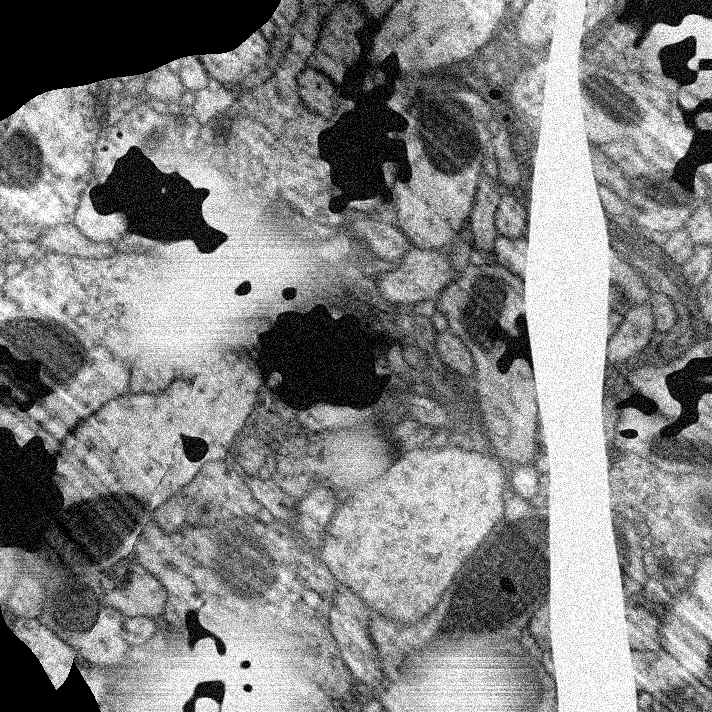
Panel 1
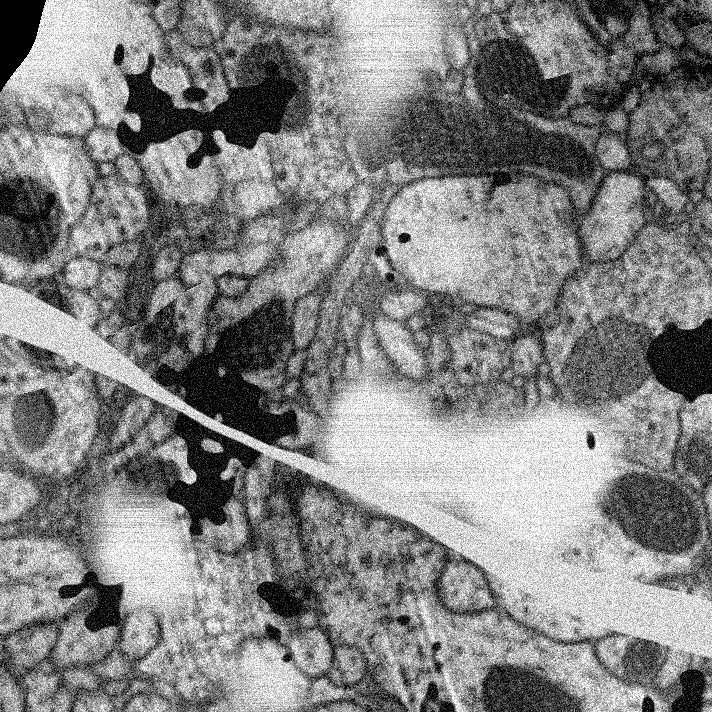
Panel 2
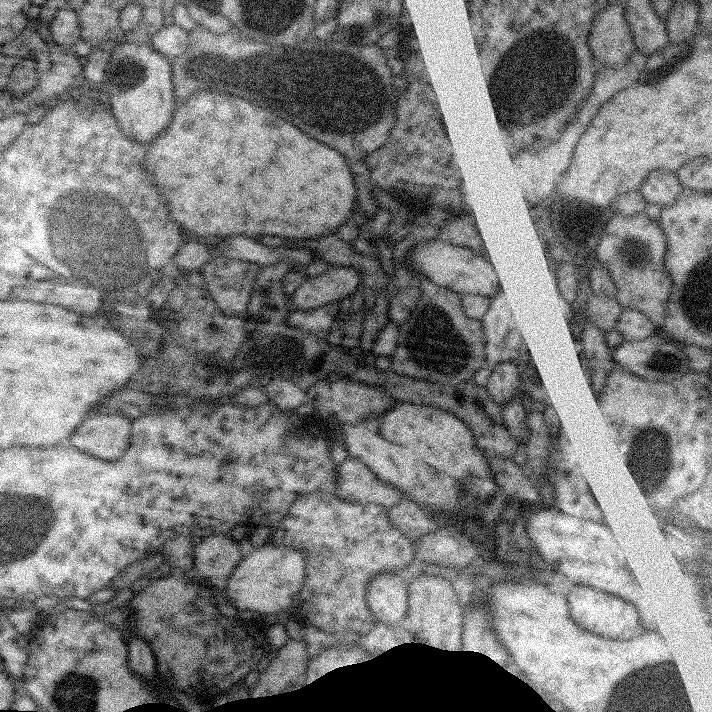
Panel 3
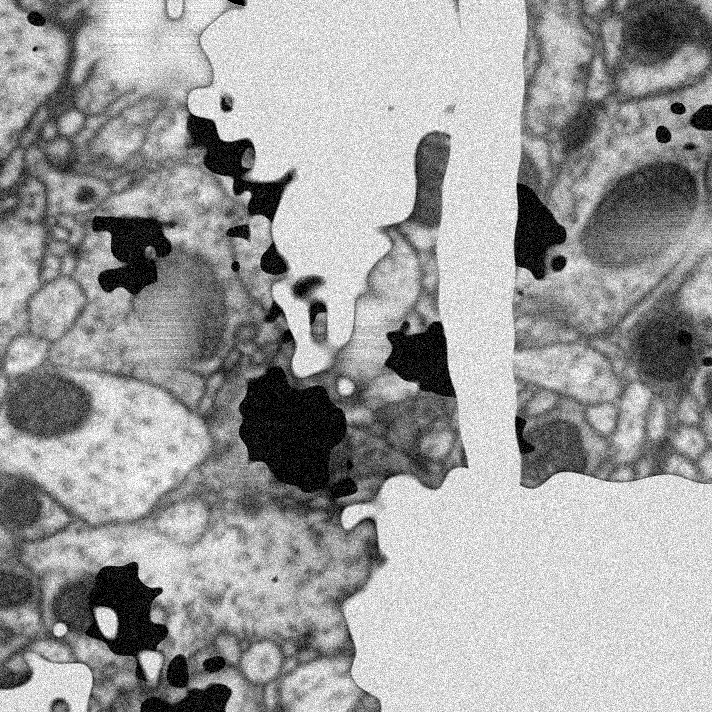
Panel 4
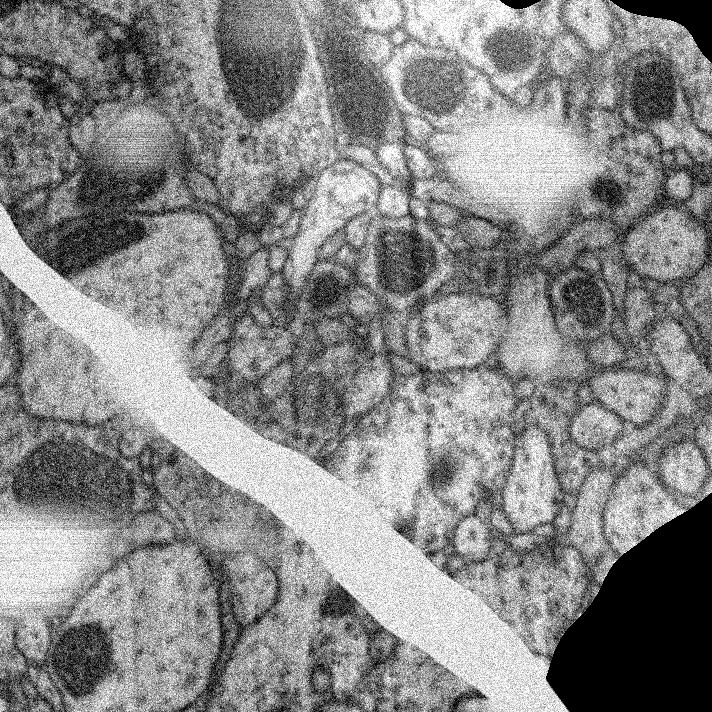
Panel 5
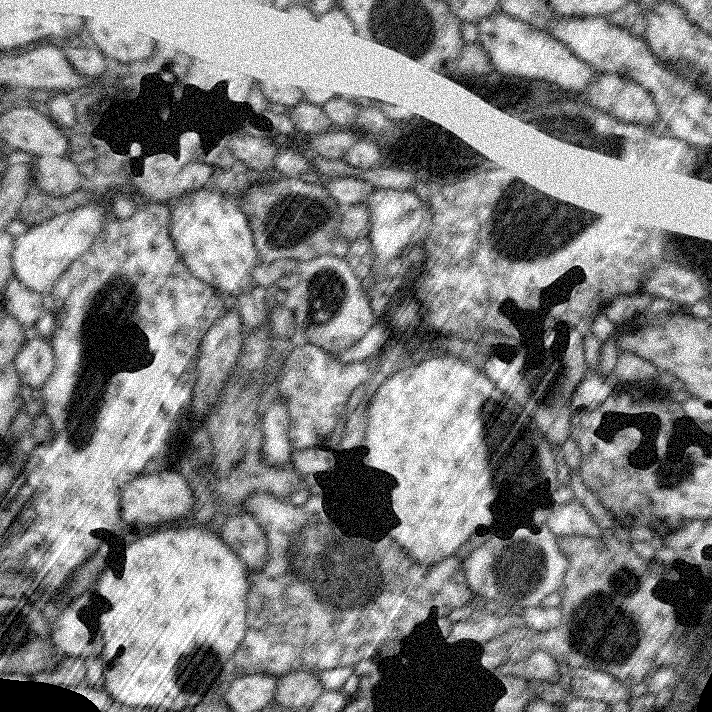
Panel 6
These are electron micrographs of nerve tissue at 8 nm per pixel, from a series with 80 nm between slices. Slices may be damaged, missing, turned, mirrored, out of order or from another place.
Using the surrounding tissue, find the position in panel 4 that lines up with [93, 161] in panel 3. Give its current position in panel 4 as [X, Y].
[191, 223]

